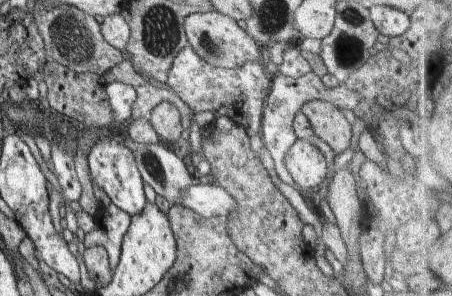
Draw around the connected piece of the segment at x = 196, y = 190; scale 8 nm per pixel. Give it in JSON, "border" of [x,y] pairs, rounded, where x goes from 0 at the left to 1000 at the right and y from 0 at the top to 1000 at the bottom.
{"border":[[[427,622],[412,635],[398,662],[398,693],[451,736],[504,736],[522,709],[522,676],[496,635],[467,622]]]}

